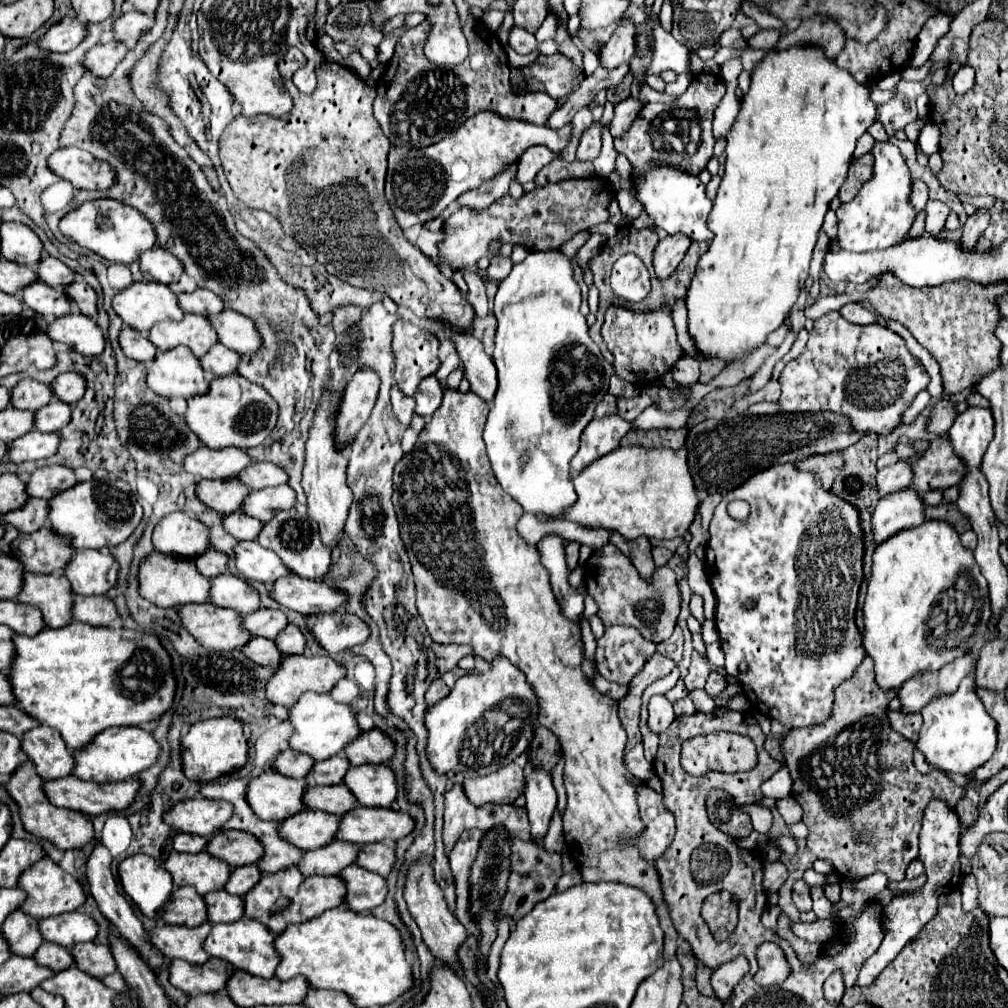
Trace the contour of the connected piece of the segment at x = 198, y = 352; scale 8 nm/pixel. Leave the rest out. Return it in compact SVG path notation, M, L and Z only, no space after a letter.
M186 315L182 321L160 321L150 329L148 339L162 351L186 345L196 357L202 357L218 343L216 331L204 315Z

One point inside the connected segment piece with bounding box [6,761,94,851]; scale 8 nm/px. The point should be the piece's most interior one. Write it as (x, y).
(68, 829)

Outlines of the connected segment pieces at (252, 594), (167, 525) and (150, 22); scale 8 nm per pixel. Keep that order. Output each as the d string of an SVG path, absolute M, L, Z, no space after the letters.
M230 573L212 579L210 601L218 607L230 607L242 615L248 615L260 609L258 591L244 579Z
M174 511L166 515L154 529L152 543L156 551L166 555L178 555L186 559L196 559L208 545L208 527L196 517L186 515L184 511Z
M130 11L124 13L116 19L114 23L114 35L116 39L120 39L122 43L126 43L130 49L136 45L136 41L154 27L154 19L140 13L140 11Z

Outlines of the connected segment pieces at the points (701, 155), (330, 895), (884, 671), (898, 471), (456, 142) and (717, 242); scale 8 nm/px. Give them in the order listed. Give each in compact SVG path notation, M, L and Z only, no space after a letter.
M706 73L696 75L696 79L690 81L686 93L680 95L674 105L644 105L624 139L614 141L616 151L628 157L636 173L640 173L640 169L652 169L652 165L676 165L676 169L700 175L700 171L706 169L706 163L712 157L712 149L716 143L712 135L714 109L722 101L724 93L726 87L720 77Z
M288 867L284 871L264 875L246 895L244 895L244 915L264 923L272 933L280 935L290 923L304 923L320 917L332 907L344 905L344 879L336 877L304 877L300 869Z
M924 521L916 529L902 529L900 533L896 533L896 537L888 537L888 541L882 541L876 547L874 565L872 565L872 579L868 583L868 595L866 595L866 603L864 603L864 639L862 639L862 645L864 645L866 653L874 659L876 683L882 689L898 689L908 677L914 677L920 671L936 671L942 665L950 663L952 659L966 655L970 651L970 647L980 649L982 641L986 639L990 615L992 615L992 611L988 605L988 585L986 585L984 577L980 575L980 569L972 557L972 551L964 549L960 535L956 535L956 529L952 529L952 525L948 525L946 521Z
M898 459L894 465L888 465L878 471L876 485L878 493L884 497L888 493L906 489L912 483L912 463L906 459Z
M480 111L452 133L446 133L436 145L424 149L392 147L386 175L386 199L390 209L402 229L436 219L462 193L480 187L484 181L508 169L508 165L518 163L528 147L546 145L550 151L560 153L570 141L570 131L572 129L566 127L548 129L520 119L498 117L498 113L492 111Z
M796 45L792 49L782 49L780 53L776 53L776 49L770 49L768 55L756 63L756 67L752 71L750 91L740 99L740 111L738 111L738 115L730 127L730 133L728 133L724 175L722 175L718 195L714 199L714 207L708 215L708 229L714 233L714 239L710 243L710 249L700 257L696 275L694 275L694 279L688 287L688 295L686 295L688 331L694 337L696 347L704 355L726 357L728 361L742 359L754 347L762 345L768 333L772 333L774 329L778 329L782 325L784 317L790 313L792 305L796 303L804 281L808 279L808 265L812 259L812 249L818 239L818 231L822 227L822 221L830 207L830 201L838 195L838 189L846 179L846 171L852 161L852 153L856 149L856 141L866 133L866 129L874 121L876 121L876 105L870 99L870 87L858 83L852 77L852 73L848 73L846 69L840 69L832 57L824 57L824 53L820 53L820 49L796 49Z

